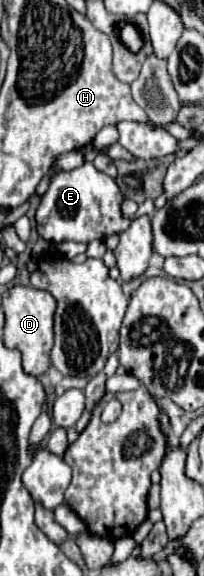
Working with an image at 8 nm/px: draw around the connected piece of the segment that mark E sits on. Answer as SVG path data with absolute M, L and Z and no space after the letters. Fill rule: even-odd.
M91 162L69 170L69 172L53 172L49 190L41 196L35 222L37 232L43 240L51 244L61 244L67 240L75 242L91 242L105 240L111 234L125 232L131 220L121 216L123 196L115 184L115 180L103 172L99 172Z

